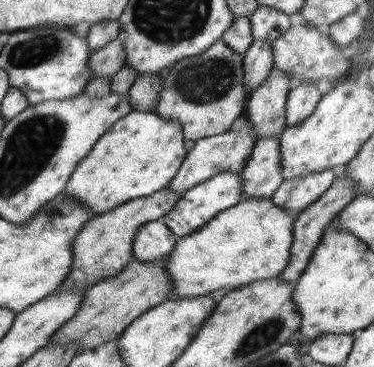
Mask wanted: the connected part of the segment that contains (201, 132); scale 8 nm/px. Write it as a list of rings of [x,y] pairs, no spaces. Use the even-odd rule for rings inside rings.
[[[238,16],[223,33],[220,40],[212,44],[207,50],[197,56],[183,57],[173,67],[170,67],[170,72],[162,84],[162,90],[159,92],[160,97],[155,110],[159,117],[163,119],[179,121],[183,126],[185,140],[195,142],[206,137],[222,134],[231,129],[231,125],[237,117],[245,115],[245,103],[250,91],[244,85],[243,54],[254,41],[250,28],[250,17]]]

